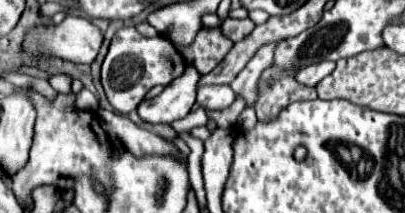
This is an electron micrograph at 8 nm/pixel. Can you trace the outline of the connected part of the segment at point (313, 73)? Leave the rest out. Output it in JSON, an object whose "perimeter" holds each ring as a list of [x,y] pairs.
{"perimeter":[[[322,59],[318,63],[312,63],[306,66],[306,69],[298,71],[298,81],[302,85],[308,85],[308,87],[314,87],[324,77],[328,76],[334,71],[336,63],[327,59]]]}

